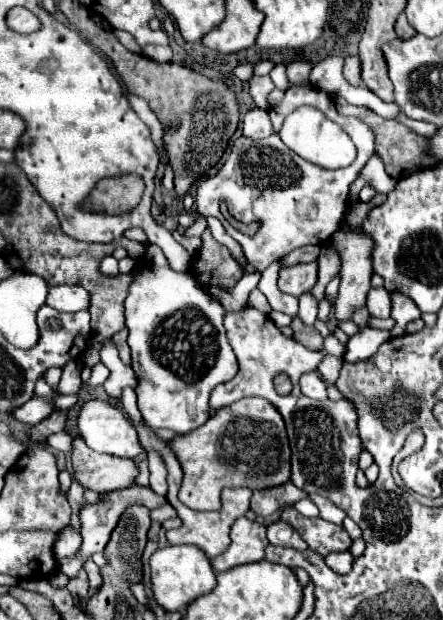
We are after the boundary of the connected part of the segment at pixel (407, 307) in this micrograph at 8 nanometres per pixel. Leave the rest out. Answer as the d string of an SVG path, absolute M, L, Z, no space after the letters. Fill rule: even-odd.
M390 292L390 298L392 298L392 320L396 322L391 330L391 337L395 338L405 334L408 322L420 318L420 308L402 292Z

